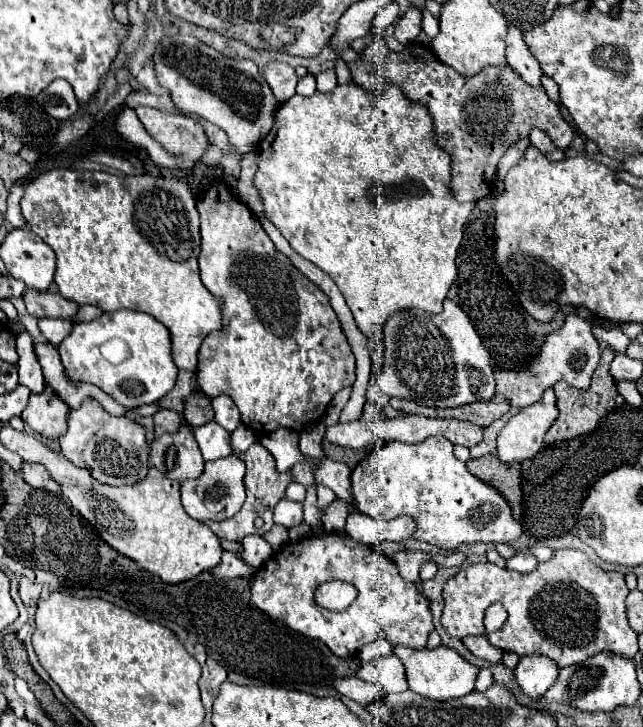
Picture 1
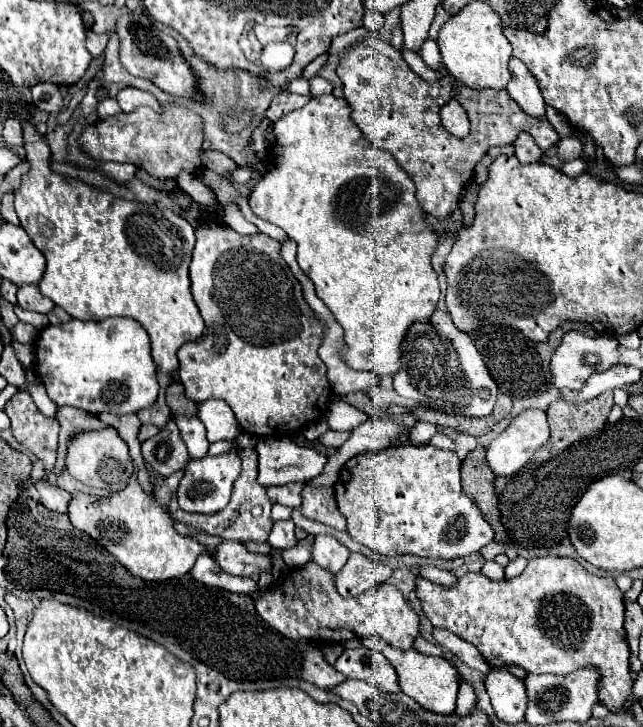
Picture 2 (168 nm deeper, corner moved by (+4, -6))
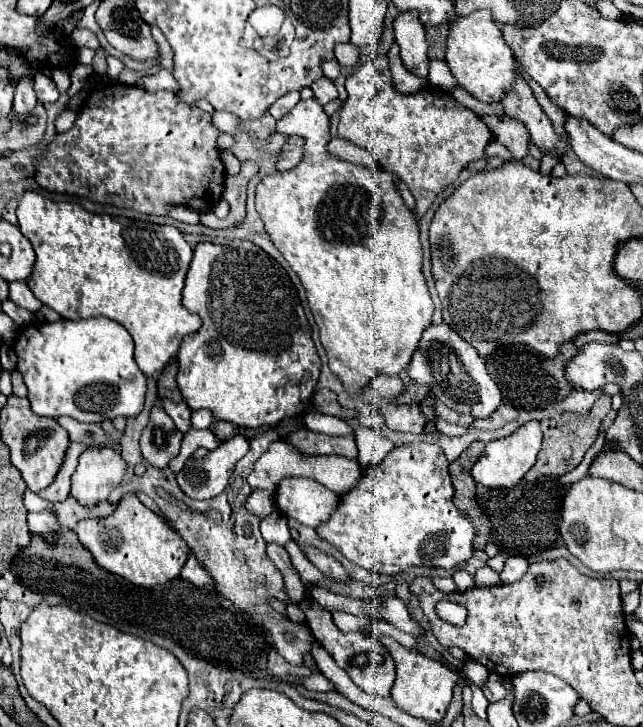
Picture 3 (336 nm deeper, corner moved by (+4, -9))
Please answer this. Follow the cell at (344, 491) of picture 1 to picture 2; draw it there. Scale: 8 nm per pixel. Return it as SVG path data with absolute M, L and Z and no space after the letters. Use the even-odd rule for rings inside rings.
M260 438L256 444L258 450L258 484L262 486L278 486L288 482L308 482L324 472L324 466L328 462L326 454L320 454L312 448L296 446L290 438Z

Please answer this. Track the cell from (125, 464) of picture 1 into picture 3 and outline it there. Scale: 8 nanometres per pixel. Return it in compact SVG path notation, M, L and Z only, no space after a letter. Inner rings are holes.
M110 447L86 449L72 475L72 495L82 505L104 501L122 483L126 469L128 465L120 451Z

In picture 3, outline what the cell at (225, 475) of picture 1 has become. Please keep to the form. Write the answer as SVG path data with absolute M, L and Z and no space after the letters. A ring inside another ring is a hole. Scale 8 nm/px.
M234 435L218 449L210 451L202 459L190 459L176 475L180 489L186 497L204 501L214 499L224 491L236 463L248 453L248 441L242 435Z

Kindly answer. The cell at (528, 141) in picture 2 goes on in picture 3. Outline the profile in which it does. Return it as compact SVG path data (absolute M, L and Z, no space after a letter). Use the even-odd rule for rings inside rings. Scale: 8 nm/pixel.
M482 115L482 121L492 129L494 137L508 147L508 151L518 159L522 161L526 155L528 155L528 145L530 145L530 139L528 139L528 131L526 127L516 121L516 119L510 119L508 115Z

